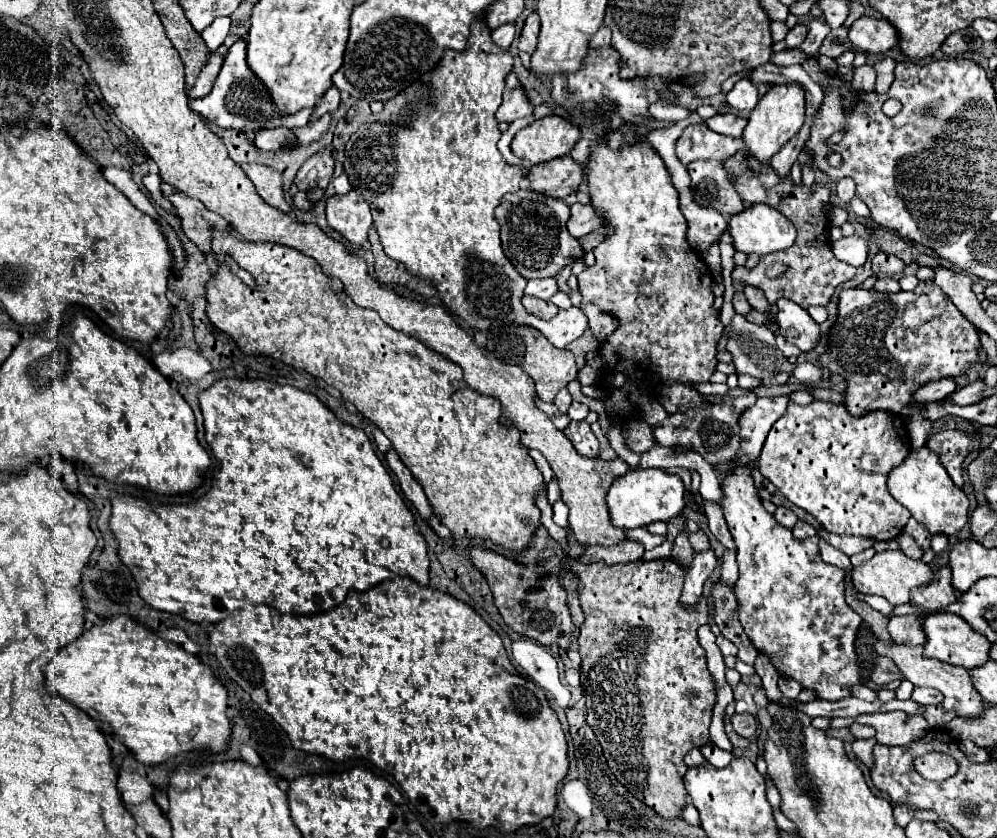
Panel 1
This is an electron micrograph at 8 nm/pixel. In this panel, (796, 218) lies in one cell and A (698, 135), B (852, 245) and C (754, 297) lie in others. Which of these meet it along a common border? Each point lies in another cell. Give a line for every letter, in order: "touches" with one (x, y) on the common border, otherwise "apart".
A: touches (734, 153)
B: touches (841, 260)
C: touches (760, 290)

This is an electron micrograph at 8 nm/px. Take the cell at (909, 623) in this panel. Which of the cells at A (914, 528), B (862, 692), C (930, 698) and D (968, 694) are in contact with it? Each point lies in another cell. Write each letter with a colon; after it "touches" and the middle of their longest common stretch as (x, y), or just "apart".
A: apart
B: apart
C: apart
D: touches (908, 644)

